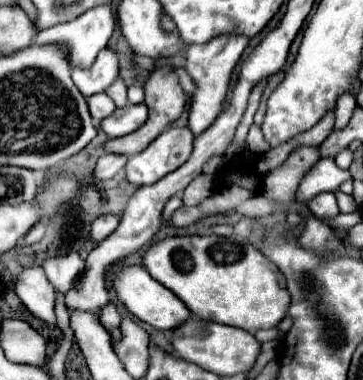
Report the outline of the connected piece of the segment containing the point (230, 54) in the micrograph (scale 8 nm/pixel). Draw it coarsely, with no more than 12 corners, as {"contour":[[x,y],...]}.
{"contour":[[219,35],[187,49],[197,87],[189,129],[201,135],[223,111],[231,71],[249,39]]}

